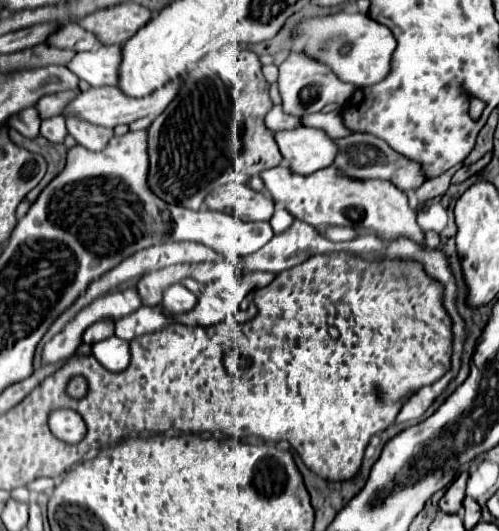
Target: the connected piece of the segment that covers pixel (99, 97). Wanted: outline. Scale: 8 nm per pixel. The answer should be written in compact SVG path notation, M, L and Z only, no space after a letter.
M174 80L172 84L166 84L164 88L158 88L156 92L152 92L152 96L142 96L142 98L132 98L132 96L124 96L124 92L120 92L118 86L104 86L104 88L90 88L86 92L82 92L74 102L70 102L64 108L64 114L76 114L82 120L88 120L92 124L104 126L104 128L114 128L118 124L130 124L138 118L156 118L166 110L166 104L172 102L180 90L182 80Z

